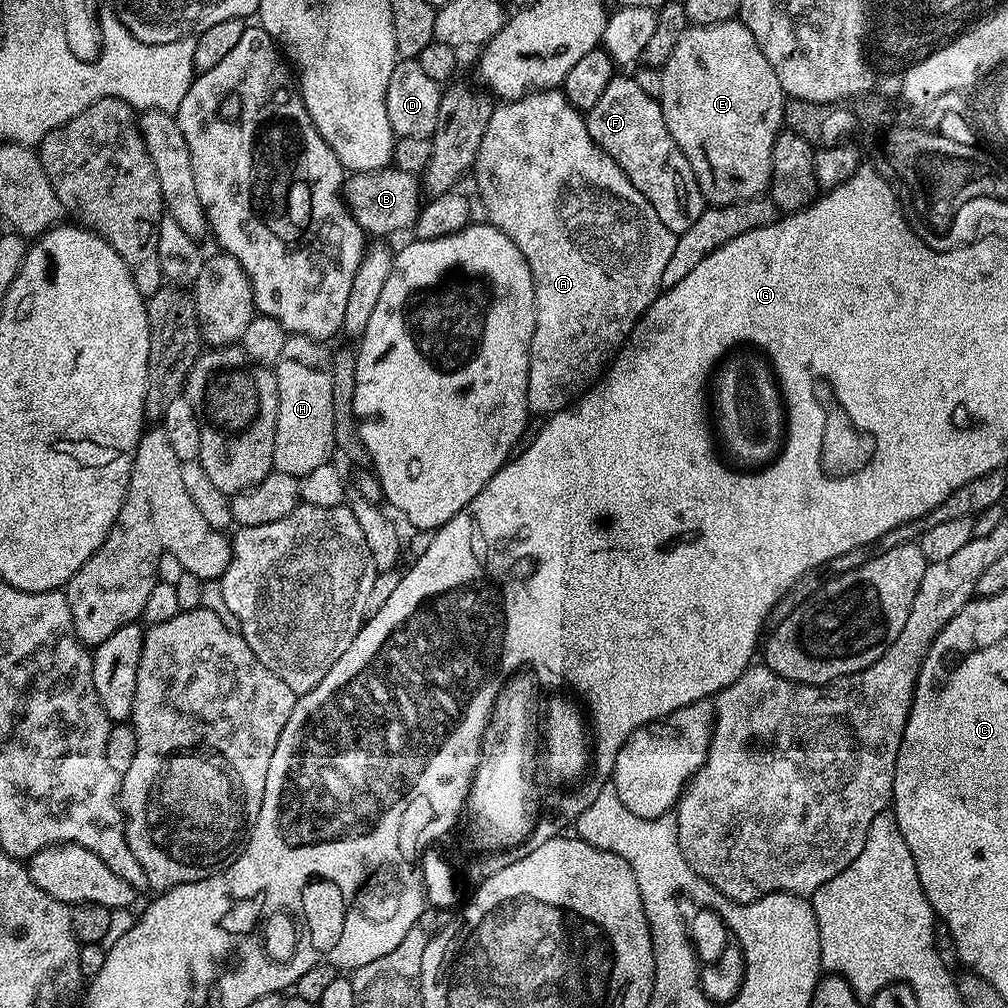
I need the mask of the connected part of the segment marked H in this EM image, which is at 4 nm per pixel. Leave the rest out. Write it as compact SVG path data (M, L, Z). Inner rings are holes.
M289 335L286 346L282 346L280 360L274 366L278 382L278 422L274 430L273 469L297 478L310 470L329 463L336 452L334 442L334 382L332 381L332 352L321 341L308 336Z

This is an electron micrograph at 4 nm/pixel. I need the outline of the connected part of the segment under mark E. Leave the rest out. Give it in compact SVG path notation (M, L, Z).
M739 19L727 20L721 24L698 24L690 26L678 38L670 58L660 69L662 90L658 97L662 118L670 138L682 150L694 178L709 205L737 204L764 196L772 182L772 155L774 142L784 125L786 97L778 74L766 62L766 54L758 50L754 34L746 30Z

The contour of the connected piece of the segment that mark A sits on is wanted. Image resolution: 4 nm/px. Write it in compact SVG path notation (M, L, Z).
M533 90L527 96L519 96L517 100L506 100L497 103L493 107L490 114L490 122L486 122L486 134L482 134L482 146L478 146L478 154L474 165L474 176L476 172L476 188L480 191L480 200L484 203L484 212L487 223L493 224L498 230L502 230L502 234L506 234L506 238L510 238L510 242L514 242L514 246L518 246L518 250L522 250L522 258L526 258L526 266L530 266L530 274L534 282L534 334L530 342L530 354L528 355L528 411L536 414L536 412L544 412L543 414L551 414L553 412L561 412L562 409L569 407L573 402L580 399L597 380L600 379L602 373L612 363L613 356L619 352L620 347L624 345L625 340L632 335L632 328L640 321L640 315L645 312L651 304L656 301L656 297L660 295L662 289L662 274L666 271L666 262L670 262L670 254L674 254L674 246L676 245L677 233L671 232L666 226L662 226L662 218L658 218L654 206L650 206L650 202L646 202L646 198L642 198L642 194L638 194L638 190L634 190L634 182L630 182L630 178L626 178L626 174L610 159L605 152L600 149L590 138L588 133L588 122L585 113L579 108L575 108L570 101L564 97L563 91L560 90Z

